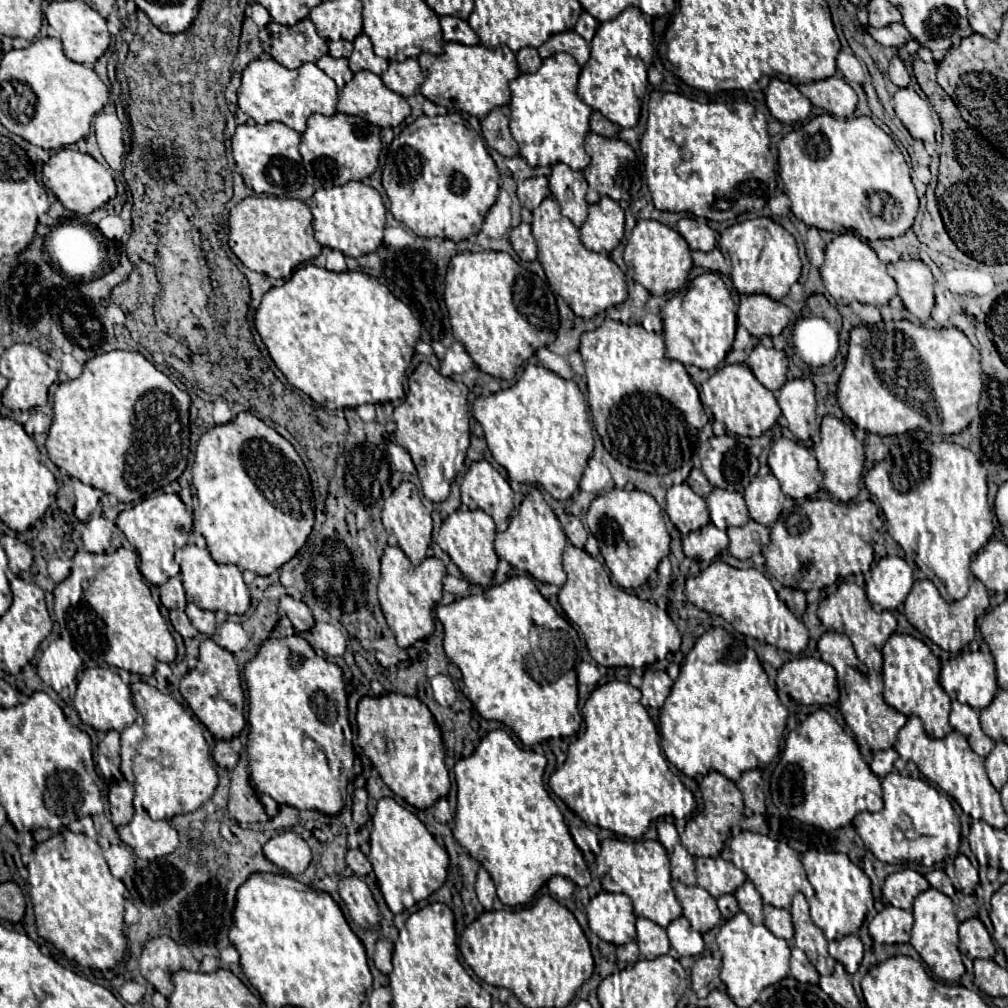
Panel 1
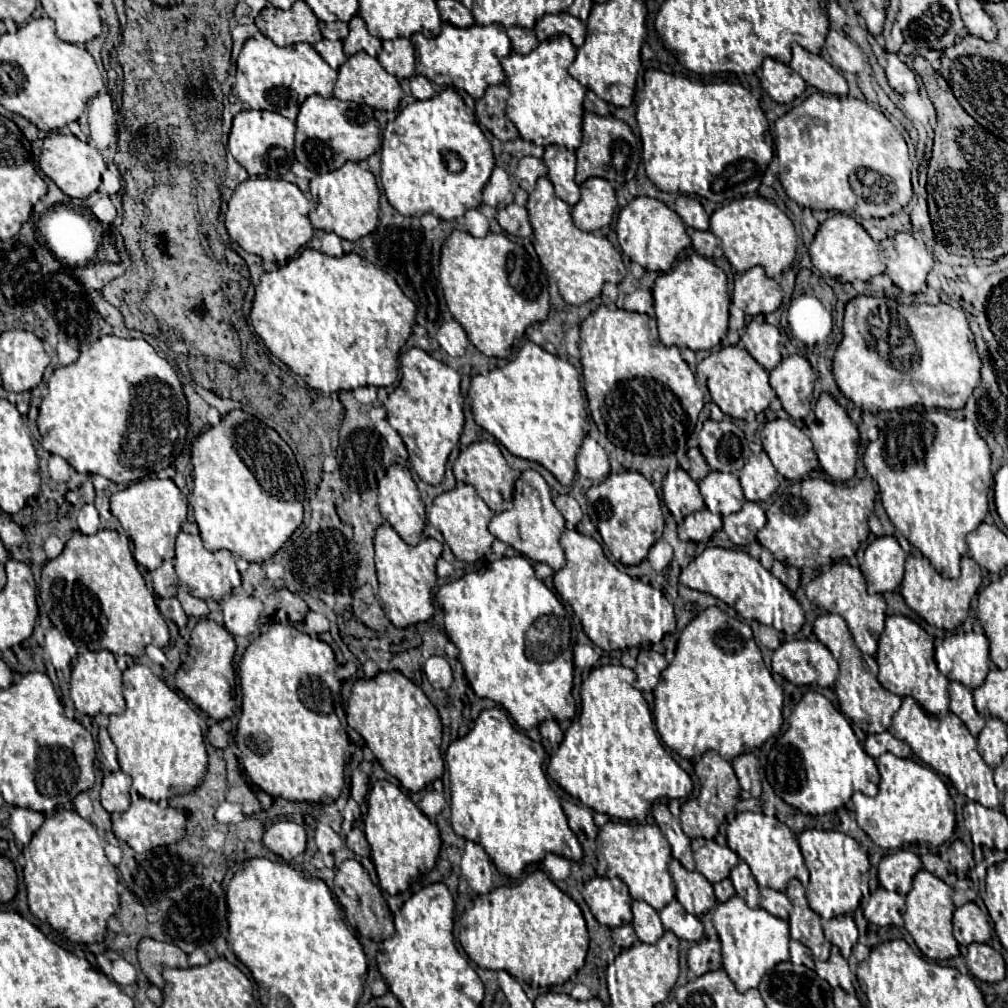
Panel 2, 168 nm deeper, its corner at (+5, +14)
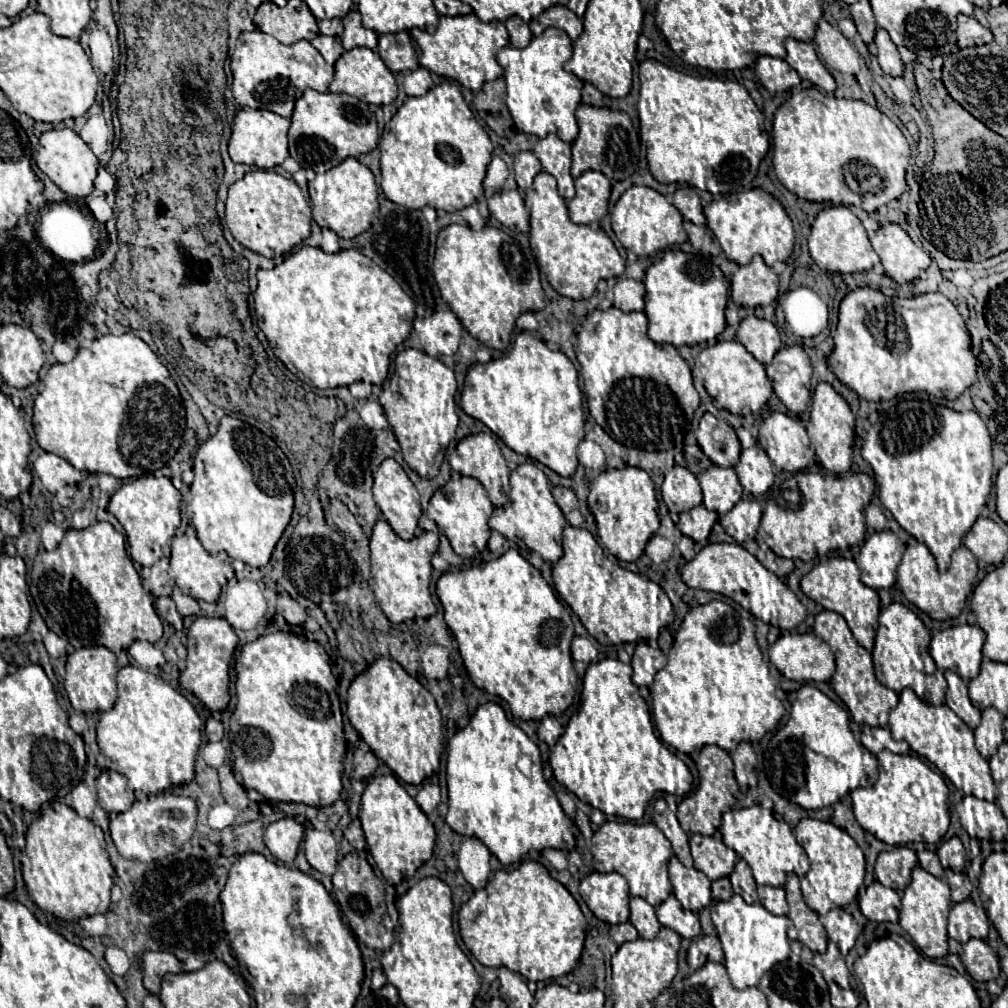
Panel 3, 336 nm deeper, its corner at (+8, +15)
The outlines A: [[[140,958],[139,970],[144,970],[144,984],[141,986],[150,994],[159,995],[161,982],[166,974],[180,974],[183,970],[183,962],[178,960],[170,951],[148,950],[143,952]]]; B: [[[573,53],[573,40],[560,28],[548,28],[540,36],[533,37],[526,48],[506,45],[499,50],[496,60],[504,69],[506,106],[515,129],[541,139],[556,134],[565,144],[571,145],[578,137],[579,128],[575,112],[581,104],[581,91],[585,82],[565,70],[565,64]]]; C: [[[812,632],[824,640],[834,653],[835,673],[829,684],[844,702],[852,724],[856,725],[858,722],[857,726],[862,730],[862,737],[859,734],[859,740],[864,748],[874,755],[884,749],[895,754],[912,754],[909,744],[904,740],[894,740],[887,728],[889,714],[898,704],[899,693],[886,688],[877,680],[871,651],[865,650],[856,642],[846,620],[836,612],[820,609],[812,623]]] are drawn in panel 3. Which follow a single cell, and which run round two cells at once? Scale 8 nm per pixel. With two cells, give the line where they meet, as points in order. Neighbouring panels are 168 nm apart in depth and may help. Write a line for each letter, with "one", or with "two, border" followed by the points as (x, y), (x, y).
A: one
B: one
C: two, border (859, 726), (864, 724), (872, 727), (886, 727)

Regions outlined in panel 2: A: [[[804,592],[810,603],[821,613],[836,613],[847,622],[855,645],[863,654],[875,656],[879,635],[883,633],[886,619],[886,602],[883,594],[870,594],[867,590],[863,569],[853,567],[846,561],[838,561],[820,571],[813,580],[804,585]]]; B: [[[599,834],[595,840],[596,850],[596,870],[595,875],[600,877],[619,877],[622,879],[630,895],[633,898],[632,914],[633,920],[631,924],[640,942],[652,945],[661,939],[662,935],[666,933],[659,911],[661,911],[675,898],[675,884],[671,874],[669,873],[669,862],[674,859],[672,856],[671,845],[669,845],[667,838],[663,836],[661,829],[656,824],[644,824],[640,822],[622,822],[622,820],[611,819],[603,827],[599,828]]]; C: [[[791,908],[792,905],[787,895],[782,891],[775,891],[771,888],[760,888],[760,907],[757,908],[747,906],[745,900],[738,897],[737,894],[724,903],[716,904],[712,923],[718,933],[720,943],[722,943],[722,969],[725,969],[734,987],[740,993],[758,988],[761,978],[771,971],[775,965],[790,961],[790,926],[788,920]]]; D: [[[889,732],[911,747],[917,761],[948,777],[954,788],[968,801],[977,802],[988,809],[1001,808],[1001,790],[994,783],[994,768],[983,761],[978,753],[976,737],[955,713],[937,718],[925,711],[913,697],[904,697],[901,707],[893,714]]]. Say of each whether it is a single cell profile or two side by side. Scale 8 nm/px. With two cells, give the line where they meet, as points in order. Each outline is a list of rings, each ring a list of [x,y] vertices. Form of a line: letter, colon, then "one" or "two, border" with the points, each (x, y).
A: one
B: two, border (633, 900), (644, 900), (658, 912)
C: two, border (760, 907), (774, 914), (787, 920)
D: one

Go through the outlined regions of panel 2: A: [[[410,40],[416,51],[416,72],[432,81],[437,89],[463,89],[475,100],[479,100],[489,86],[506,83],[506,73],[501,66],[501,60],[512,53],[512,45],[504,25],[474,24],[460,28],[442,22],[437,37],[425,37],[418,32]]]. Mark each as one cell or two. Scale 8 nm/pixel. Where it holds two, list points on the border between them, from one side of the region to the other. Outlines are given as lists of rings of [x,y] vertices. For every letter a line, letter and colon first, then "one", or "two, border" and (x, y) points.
A: one

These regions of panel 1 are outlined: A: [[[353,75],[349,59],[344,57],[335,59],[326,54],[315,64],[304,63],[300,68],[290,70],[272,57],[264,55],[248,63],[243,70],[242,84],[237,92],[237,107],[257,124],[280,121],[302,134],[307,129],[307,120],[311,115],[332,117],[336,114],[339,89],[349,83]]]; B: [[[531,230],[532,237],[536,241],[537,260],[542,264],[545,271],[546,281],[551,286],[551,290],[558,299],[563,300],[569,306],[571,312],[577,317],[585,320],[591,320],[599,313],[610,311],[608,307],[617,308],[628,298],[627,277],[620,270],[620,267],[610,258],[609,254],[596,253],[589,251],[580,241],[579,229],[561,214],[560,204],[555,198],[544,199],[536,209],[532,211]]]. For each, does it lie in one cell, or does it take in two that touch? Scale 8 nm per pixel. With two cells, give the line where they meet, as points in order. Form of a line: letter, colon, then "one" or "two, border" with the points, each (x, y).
A: two, border (314, 64), (327, 75), (339, 88)
B: one

